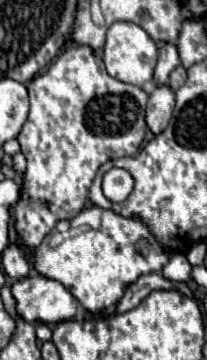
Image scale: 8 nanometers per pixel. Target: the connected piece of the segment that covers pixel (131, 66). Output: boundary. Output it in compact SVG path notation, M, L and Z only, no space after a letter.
M115 22L107 30L103 62L105 62L109 76L113 76L121 82L127 82L127 84L145 86L147 82L153 80L153 68L157 64L157 46L149 38L149 34L145 30L141 30L141 26L131 24L131 22Z

